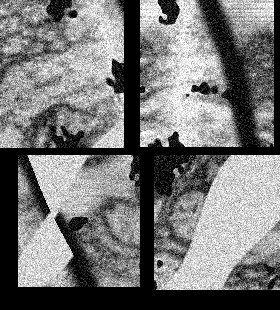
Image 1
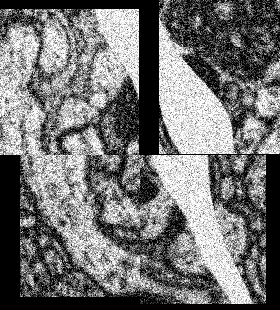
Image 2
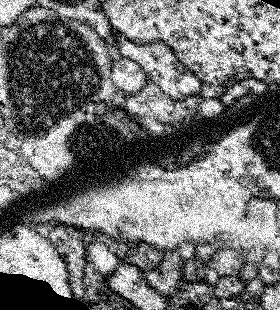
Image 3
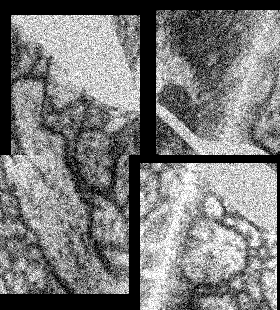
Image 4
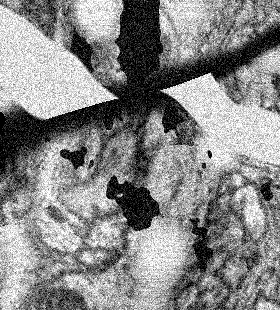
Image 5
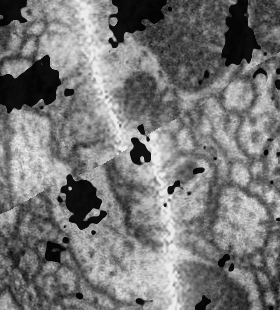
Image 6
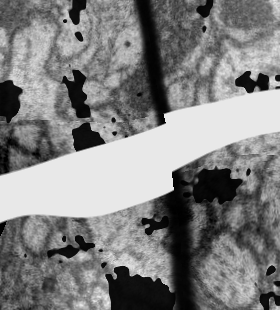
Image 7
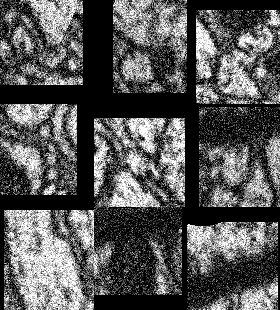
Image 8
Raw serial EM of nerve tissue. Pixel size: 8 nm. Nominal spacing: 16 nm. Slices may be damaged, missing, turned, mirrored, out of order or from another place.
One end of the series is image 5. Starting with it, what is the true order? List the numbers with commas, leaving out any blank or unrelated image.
5, 6, 4, 3, 1, 7, 8, 2

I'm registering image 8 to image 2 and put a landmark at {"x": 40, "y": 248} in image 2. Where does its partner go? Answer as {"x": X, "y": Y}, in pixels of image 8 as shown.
{"x": 7, "y": 24}

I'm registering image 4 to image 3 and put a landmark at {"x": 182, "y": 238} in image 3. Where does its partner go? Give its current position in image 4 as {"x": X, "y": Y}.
{"x": 36, "y": 232}

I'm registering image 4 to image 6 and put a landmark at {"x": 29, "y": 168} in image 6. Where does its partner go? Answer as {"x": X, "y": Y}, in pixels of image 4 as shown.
{"x": 21, "y": 155}

